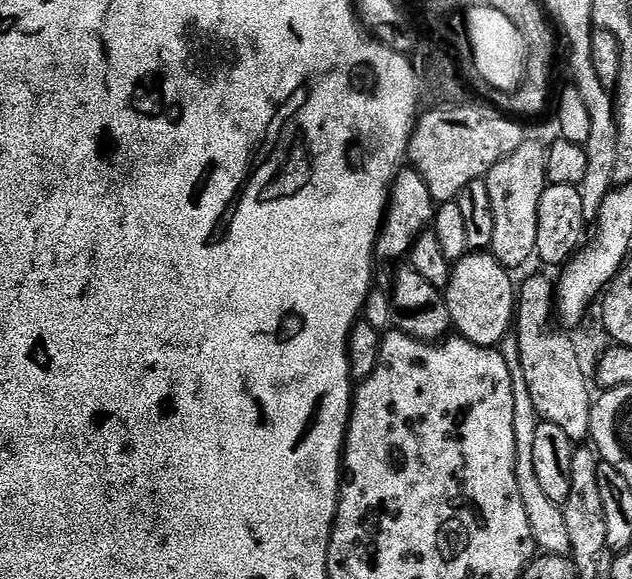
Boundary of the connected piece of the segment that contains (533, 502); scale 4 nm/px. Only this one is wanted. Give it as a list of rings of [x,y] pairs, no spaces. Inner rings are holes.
[[[519,349],[507,351],[506,368],[510,368],[510,384],[514,388],[514,440],[516,441],[516,475],[518,488],[522,492],[522,504],[530,520],[532,539],[537,547],[548,556],[570,555],[570,535],[566,532],[566,520],[561,507],[549,500],[546,492],[538,485],[538,475],[534,473],[534,432],[538,425],[534,400],[530,400],[530,387],[526,385],[526,372],[522,372]]]

